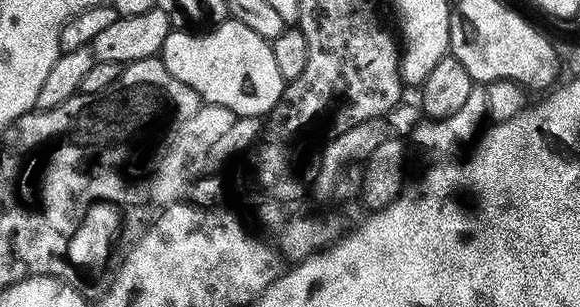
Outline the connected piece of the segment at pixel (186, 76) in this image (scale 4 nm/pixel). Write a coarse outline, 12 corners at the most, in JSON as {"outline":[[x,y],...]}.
{"outline":[[232,19],[169,32],[167,71],[206,105],[272,113],[272,44]]}

